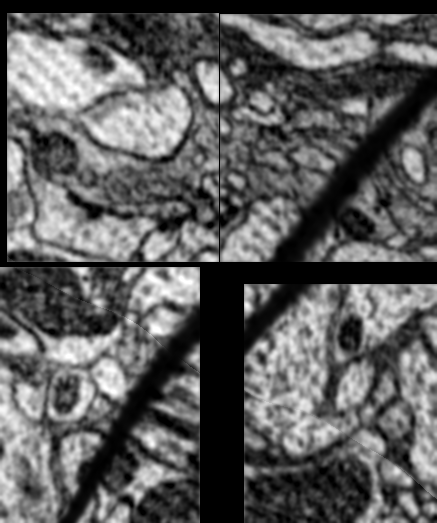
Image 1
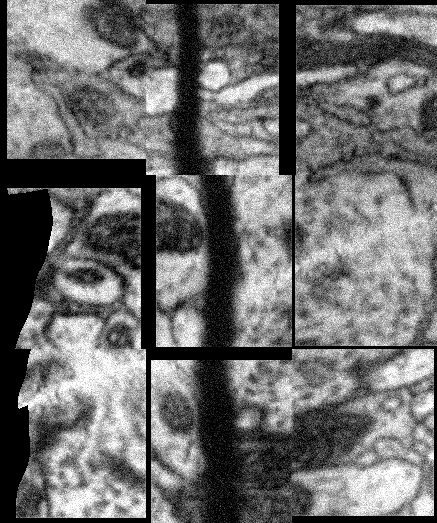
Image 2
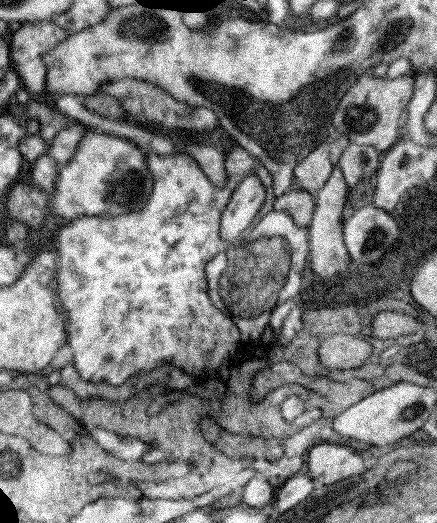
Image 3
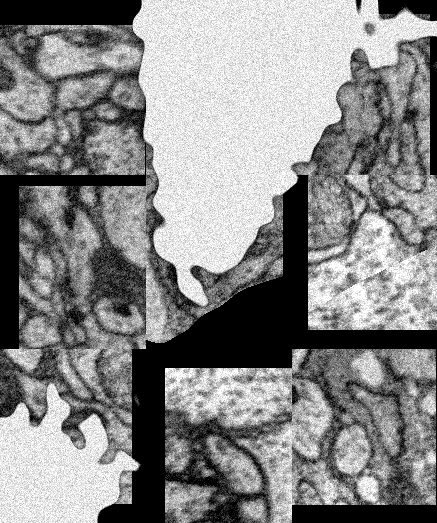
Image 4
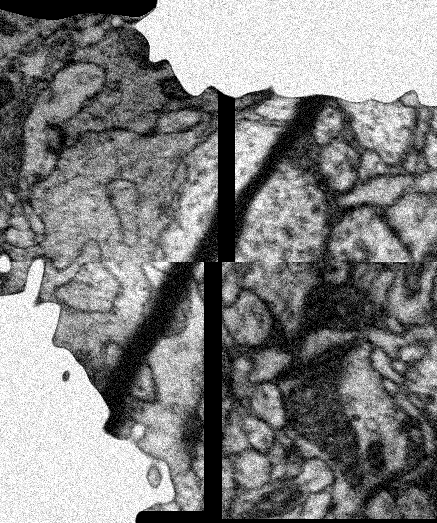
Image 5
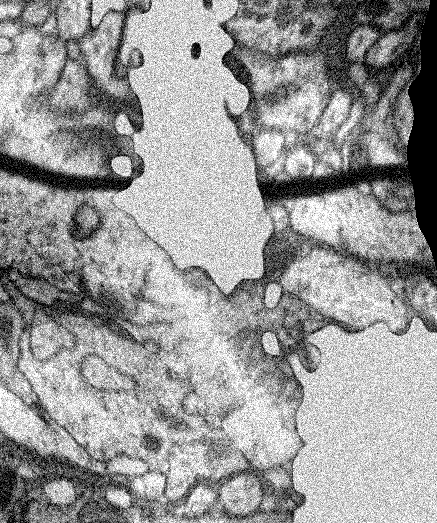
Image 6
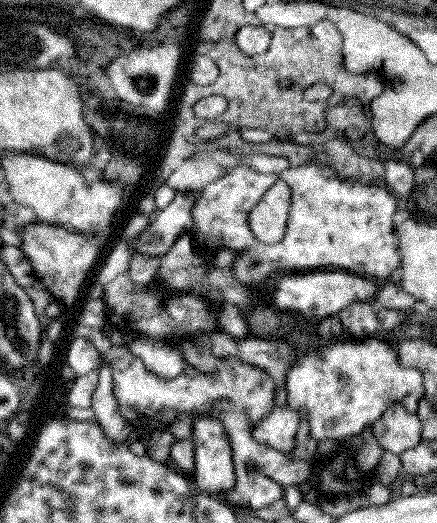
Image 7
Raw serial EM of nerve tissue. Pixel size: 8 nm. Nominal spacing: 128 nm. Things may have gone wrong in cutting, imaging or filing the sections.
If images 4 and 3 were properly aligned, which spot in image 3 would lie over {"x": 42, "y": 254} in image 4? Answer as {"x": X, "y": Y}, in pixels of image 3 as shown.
{"x": 429, "y": 180}

